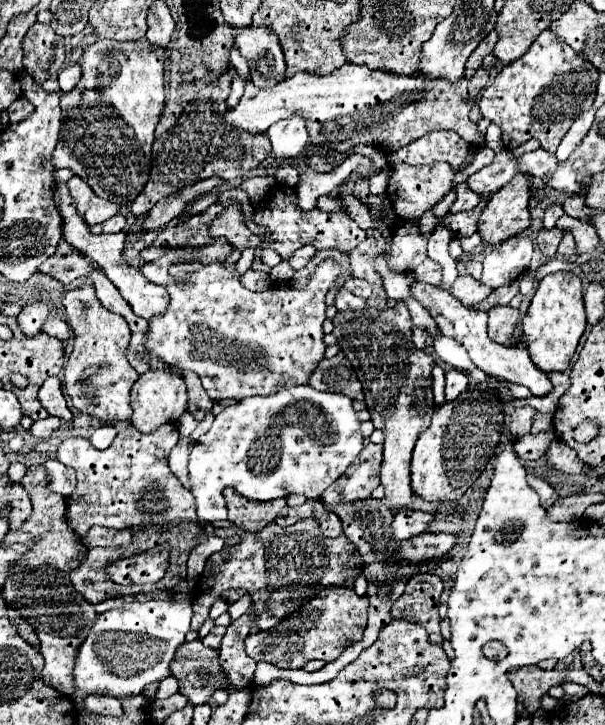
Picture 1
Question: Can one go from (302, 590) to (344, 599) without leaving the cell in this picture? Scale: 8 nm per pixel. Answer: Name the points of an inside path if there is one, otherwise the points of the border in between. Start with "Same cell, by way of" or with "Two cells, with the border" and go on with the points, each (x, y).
Two cells, with the border (260, 631), (273, 628), (280, 620), (297, 612), (306, 602), (316, 598), (316, 596), (319, 596), (330, 586), (354, 589)

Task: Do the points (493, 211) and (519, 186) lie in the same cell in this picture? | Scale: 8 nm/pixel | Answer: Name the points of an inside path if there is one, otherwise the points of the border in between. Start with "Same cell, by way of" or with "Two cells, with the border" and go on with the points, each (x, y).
Same cell, by way of (503, 195)

